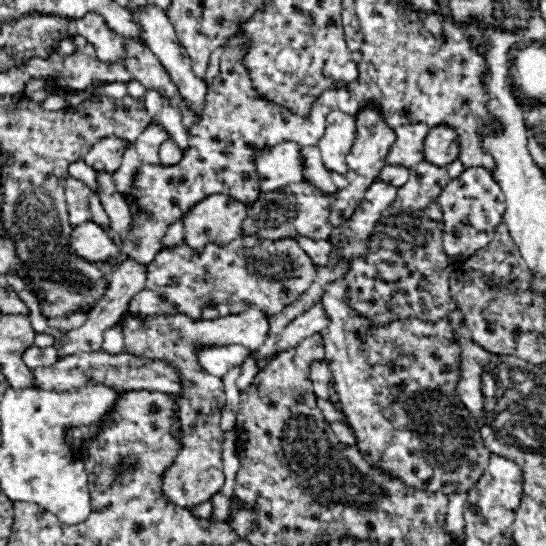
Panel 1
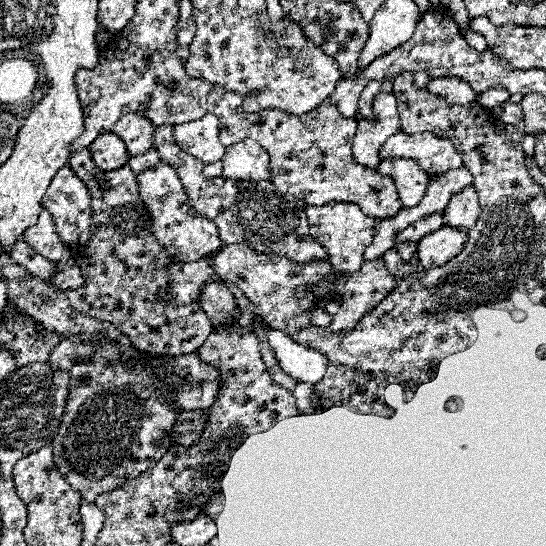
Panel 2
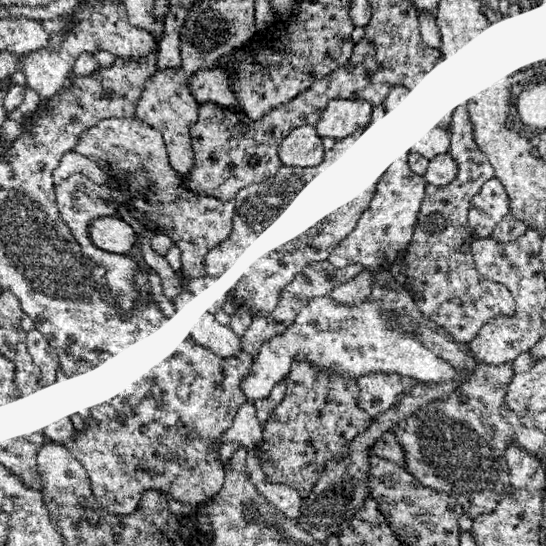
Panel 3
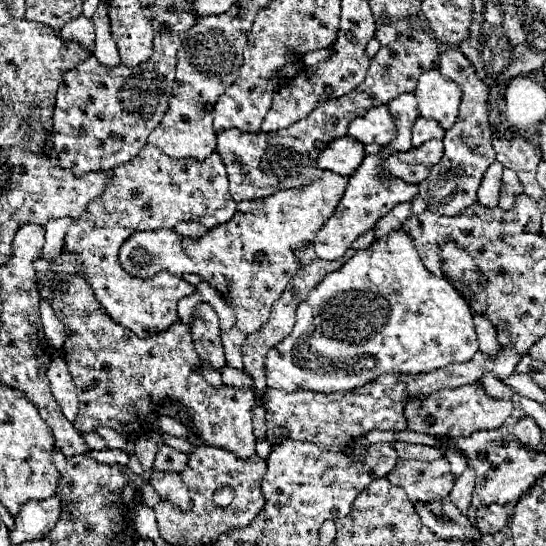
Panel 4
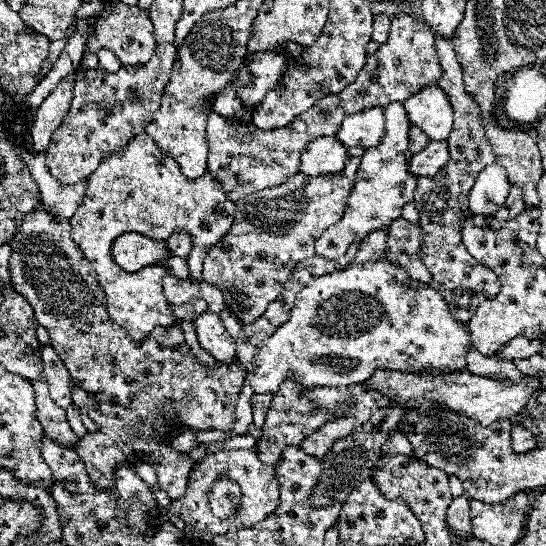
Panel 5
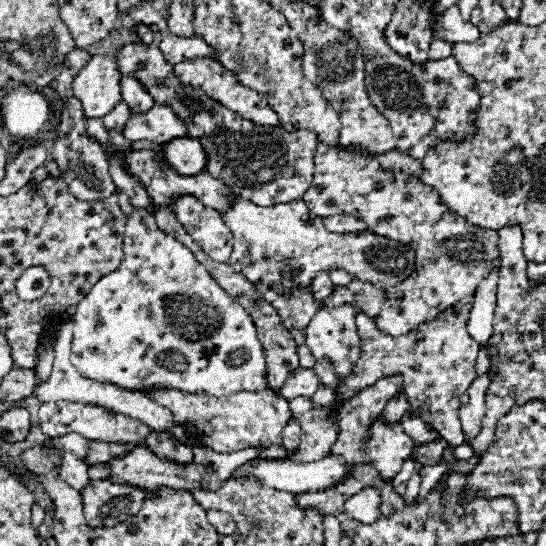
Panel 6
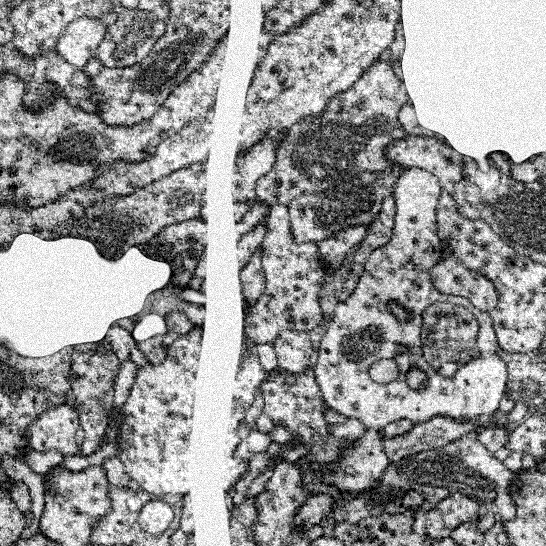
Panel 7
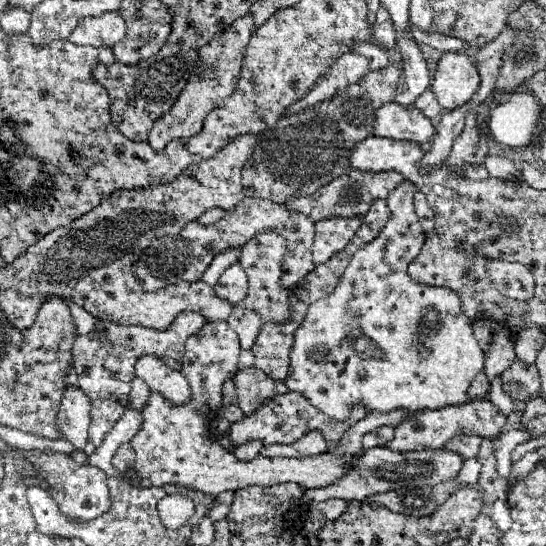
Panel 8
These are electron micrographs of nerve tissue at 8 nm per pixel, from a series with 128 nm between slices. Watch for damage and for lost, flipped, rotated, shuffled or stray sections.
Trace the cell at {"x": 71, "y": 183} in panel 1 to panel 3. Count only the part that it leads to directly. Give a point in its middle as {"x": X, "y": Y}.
{"x": 196, "y": 223}

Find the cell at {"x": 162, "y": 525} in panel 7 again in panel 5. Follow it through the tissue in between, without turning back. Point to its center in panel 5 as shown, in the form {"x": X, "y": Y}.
{"x": 139, "y": 394}

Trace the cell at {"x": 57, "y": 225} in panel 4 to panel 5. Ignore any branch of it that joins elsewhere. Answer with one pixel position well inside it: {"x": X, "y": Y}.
{"x": 62, "y": 200}

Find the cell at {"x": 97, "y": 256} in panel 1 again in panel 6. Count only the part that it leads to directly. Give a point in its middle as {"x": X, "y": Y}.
{"x": 266, "y": 239}

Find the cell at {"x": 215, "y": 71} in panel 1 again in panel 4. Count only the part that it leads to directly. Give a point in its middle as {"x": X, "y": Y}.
{"x": 331, "y": 79}

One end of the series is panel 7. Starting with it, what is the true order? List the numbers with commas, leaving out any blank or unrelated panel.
7, 8, 6, 4, 5, 3, 2, 1

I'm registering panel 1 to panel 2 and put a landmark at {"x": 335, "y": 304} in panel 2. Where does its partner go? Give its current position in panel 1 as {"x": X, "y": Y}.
{"x": 210, "y": 304}

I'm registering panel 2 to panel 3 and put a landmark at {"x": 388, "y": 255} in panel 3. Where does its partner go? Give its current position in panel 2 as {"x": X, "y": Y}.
{"x": 166, "y": 242}

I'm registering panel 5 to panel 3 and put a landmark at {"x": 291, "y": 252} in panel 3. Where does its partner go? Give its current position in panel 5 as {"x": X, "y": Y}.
{"x": 284, "y": 242}

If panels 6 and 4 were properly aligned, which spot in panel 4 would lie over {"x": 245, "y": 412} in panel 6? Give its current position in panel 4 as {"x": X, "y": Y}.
{"x": 300, "y": 412}

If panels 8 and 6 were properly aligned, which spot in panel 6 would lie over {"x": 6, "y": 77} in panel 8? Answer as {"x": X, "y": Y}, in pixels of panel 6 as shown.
{"x": 539, "y": 77}

